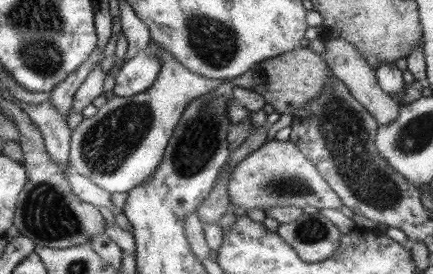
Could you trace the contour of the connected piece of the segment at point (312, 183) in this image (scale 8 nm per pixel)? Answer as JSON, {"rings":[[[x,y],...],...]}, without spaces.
{"rings":[[[275,139],[264,142],[251,154],[245,154],[225,182],[227,200],[232,206],[240,206],[244,210],[258,208],[264,211],[271,207],[313,206],[313,208],[339,208],[340,197],[332,191],[331,186],[319,174],[312,161],[308,159],[294,144]]]}

